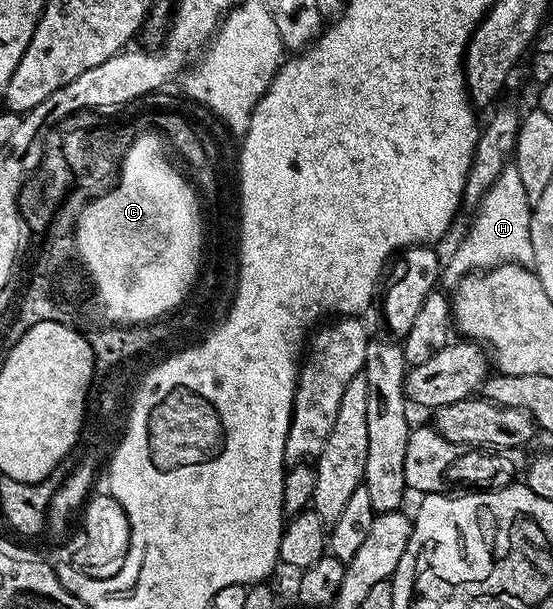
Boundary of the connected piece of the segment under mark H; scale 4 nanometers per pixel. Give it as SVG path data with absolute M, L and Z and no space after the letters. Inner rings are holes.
M506 166L502 173L490 184L476 205L478 213L466 232L466 237L454 248L450 261L445 261L440 272L440 284L450 290L462 277L475 270L495 268L497 264L533 265L532 234L530 233L530 214L532 201L524 194L524 185L520 183L520 170Z

